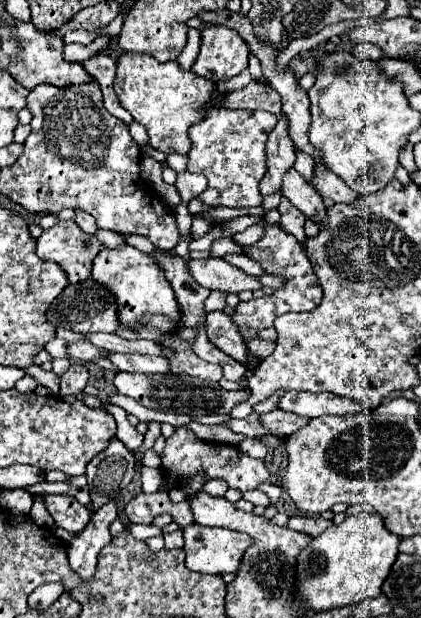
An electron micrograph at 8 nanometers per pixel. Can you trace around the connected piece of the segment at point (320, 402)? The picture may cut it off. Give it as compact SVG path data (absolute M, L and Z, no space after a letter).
M288 390L276 404L278 410L282 412L294 412L298 416L306 418L316 418L324 414L356 414L360 412L354 402L346 398L338 398L336 394L326 394L326 392L296 392Z

